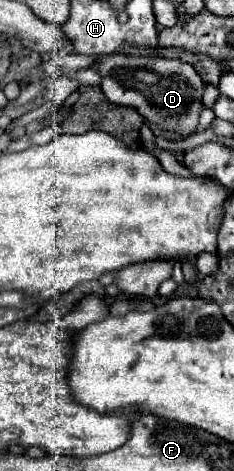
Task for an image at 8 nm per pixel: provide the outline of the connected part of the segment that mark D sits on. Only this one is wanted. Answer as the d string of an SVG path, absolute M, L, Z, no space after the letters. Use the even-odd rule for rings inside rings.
M111 53L107 57L99 57L93 67L103 77L101 89L105 97L115 105L135 107L147 121L173 135L189 135L195 131L201 113L203 79L189 63L181 59L165 59L159 55ZM149 73L157 73L159 83L149 83Z

